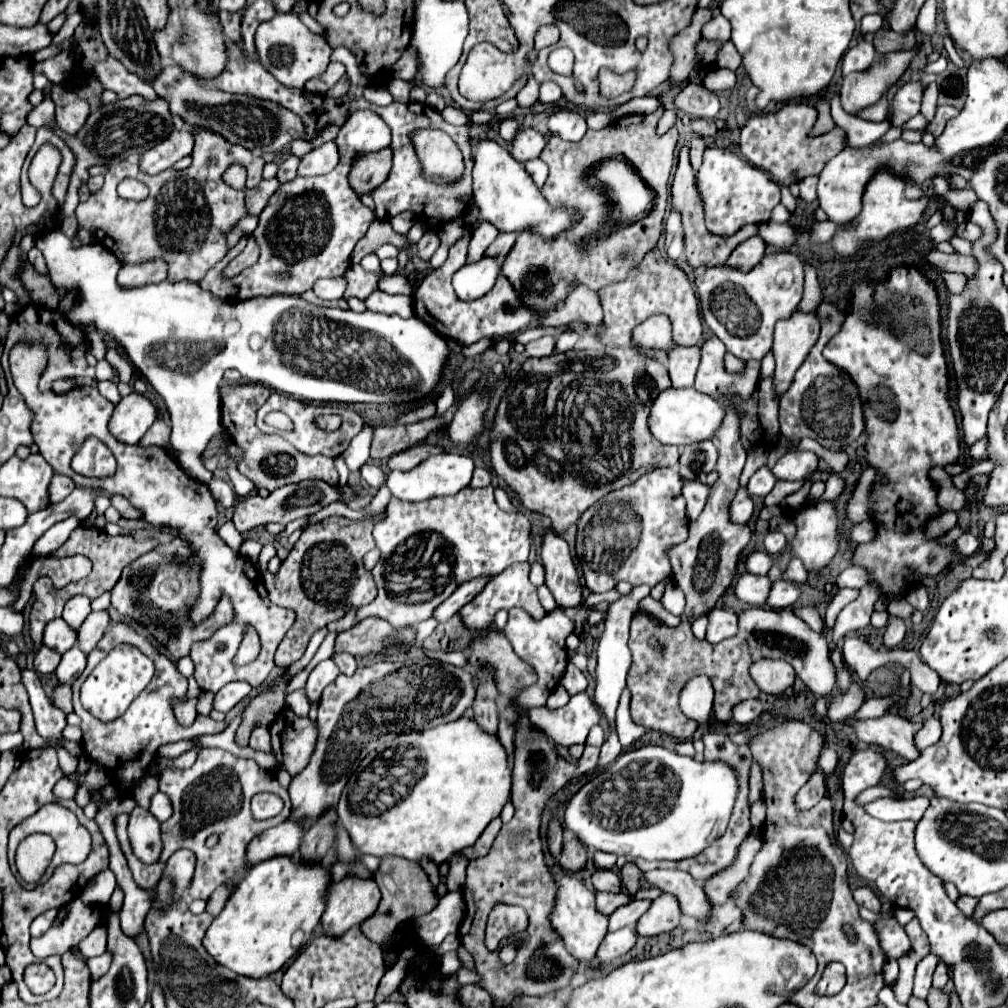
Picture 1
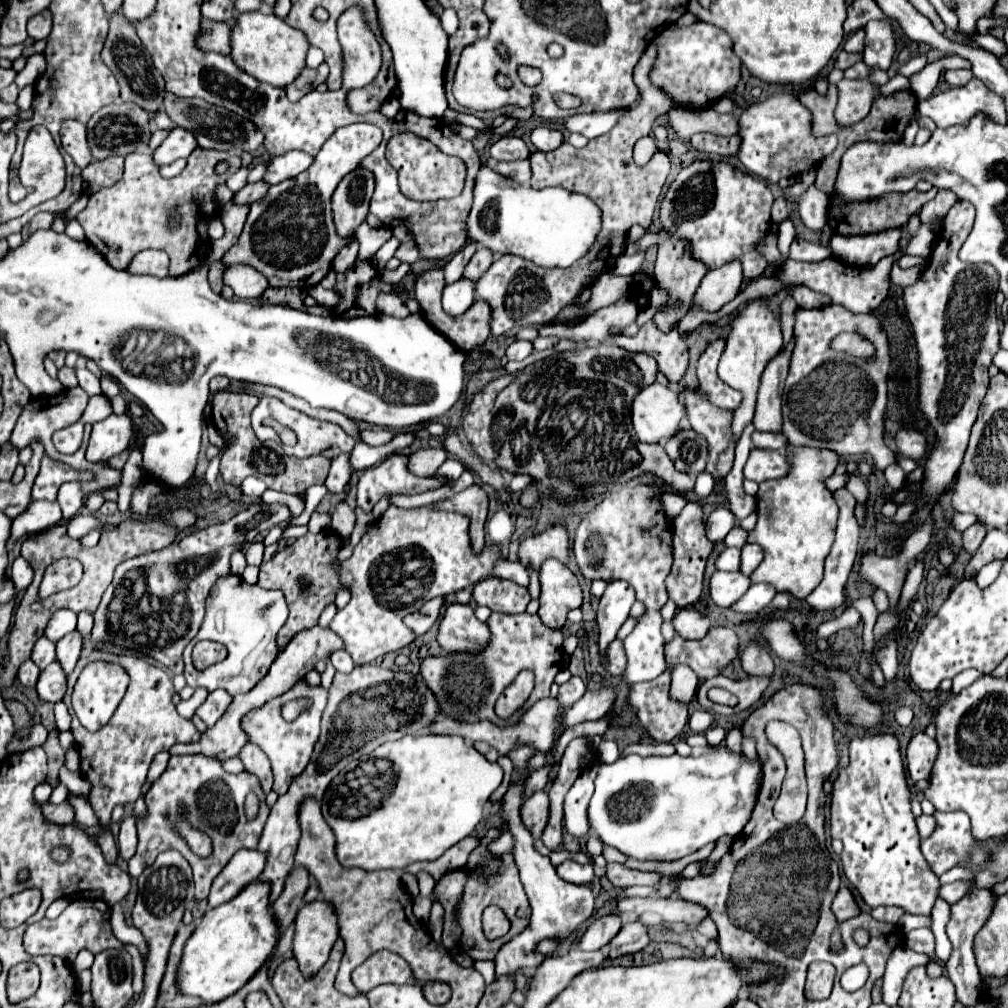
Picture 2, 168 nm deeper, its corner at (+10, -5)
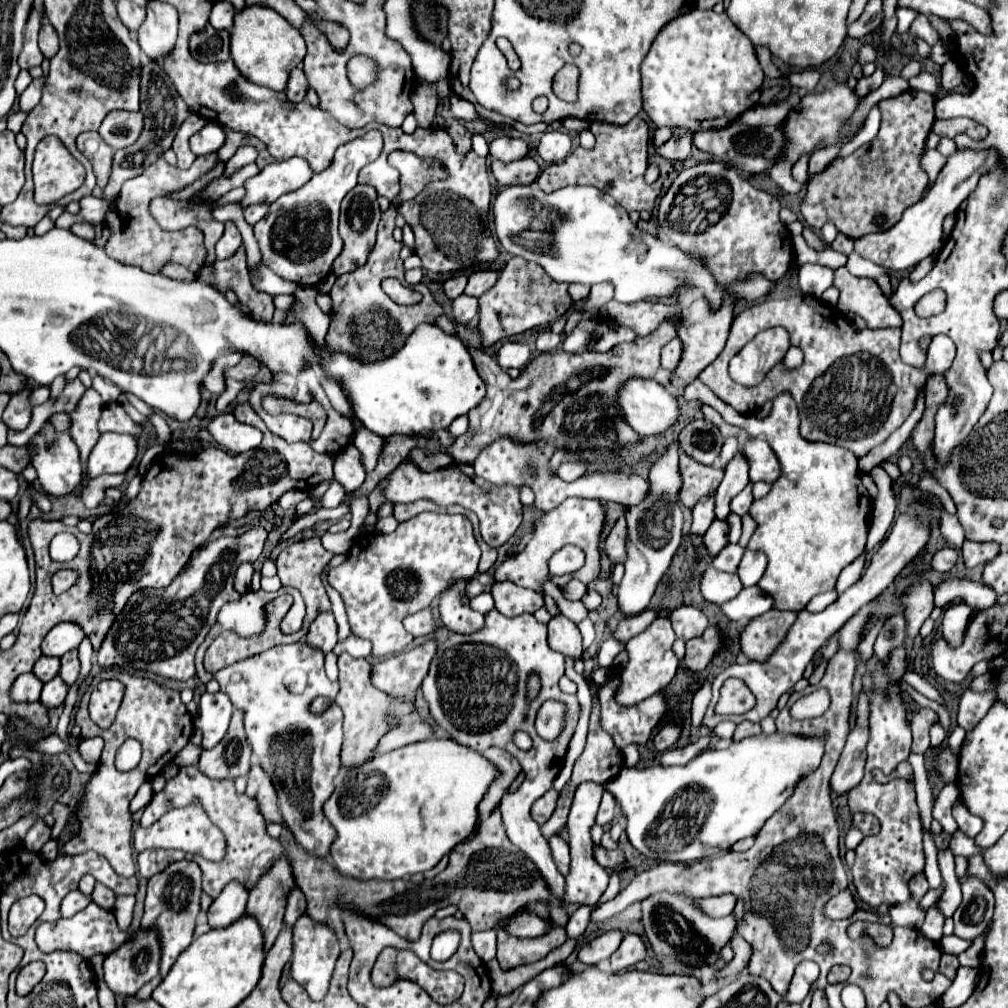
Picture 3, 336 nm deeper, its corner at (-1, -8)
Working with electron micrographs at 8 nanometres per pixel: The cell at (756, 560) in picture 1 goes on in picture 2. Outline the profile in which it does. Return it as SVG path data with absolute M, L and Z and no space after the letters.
M724 549L718 559L716 559L716 569L720 571L738 571L738 561L740 561L740 549Z

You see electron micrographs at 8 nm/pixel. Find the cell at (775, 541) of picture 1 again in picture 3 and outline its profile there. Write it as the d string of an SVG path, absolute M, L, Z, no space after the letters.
M747 550L741 564L739 564L739 578L745 586L755 586L761 580L761 574L767 568L767 556L763 552L751 552Z

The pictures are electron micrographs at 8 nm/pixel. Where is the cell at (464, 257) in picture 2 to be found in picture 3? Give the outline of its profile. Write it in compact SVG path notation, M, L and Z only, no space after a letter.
M451 276L449 280L445 280L443 290L445 290L447 298L455 300L457 296L461 296L461 294L463 294L465 286L467 286L467 276Z

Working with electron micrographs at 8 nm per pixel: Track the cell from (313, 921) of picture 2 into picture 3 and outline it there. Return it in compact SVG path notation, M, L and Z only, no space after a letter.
M301 916L293 926L293 958L291 976L297 980L313 1000L323 1000L329 990L335 962L339 958L339 938L329 924L317 924L309 916Z

